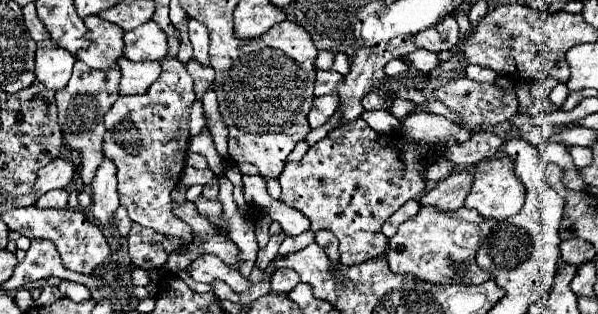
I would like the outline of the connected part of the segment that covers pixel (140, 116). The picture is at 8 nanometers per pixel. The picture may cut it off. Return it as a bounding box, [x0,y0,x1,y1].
[104,58,196,242]

